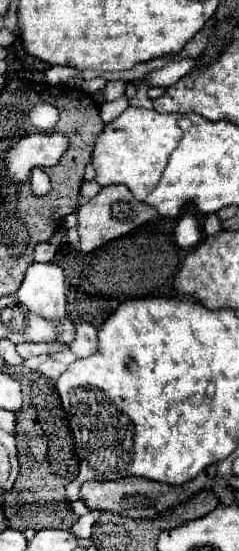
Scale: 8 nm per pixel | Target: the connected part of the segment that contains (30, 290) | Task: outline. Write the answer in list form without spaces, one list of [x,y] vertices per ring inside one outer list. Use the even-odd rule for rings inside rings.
[[[32,263],[26,269],[22,287],[16,293],[18,301],[30,311],[48,319],[58,319],[66,313],[64,271],[54,263]]]

